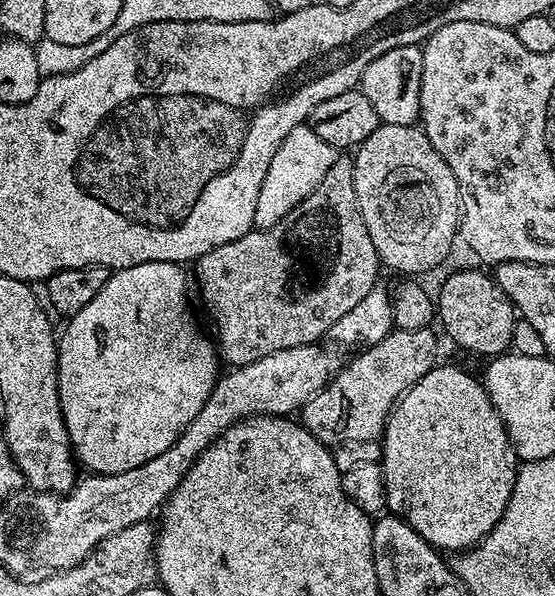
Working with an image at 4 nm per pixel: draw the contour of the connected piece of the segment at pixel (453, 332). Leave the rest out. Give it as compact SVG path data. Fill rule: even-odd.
M458 270L442 282L438 294L436 290L436 318L446 329L446 334L462 350L471 350L474 354L497 356L511 349L516 311L509 296L500 288L497 277L485 274L482 270Z

